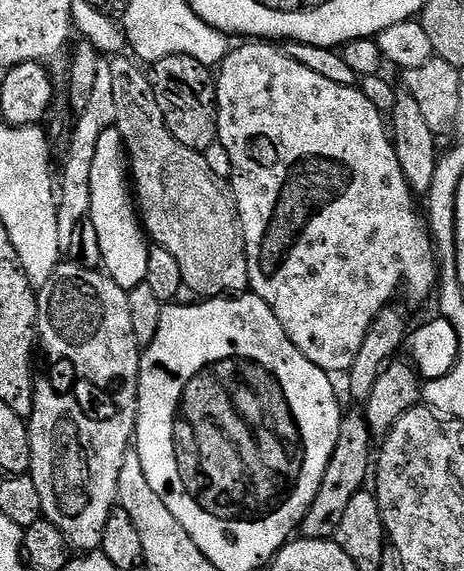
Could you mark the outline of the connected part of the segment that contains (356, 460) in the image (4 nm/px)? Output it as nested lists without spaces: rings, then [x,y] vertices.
[[[363,413],[348,414],[338,422],[338,444],[334,444],[334,456],[330,456],[330,464],[326,464],[326,476],[322,476],[322,484],[318,496],[310,504],[306,516],[298,527],[299,537],[310,540],[323,538],[335,539],[338,523],[346,513],[350,500],[354,500],[357,492],[365,489],[367,480],[374,470],[374,439]]]

